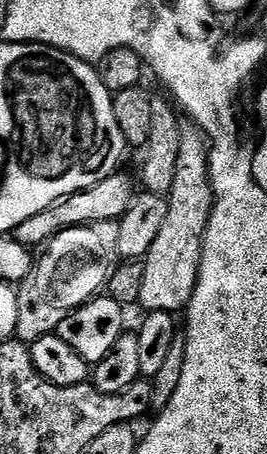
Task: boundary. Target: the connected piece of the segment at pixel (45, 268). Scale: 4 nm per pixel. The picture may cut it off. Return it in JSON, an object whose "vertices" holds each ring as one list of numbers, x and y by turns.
{"vertices":[[101,221,100,223,92,223,91,225,81,225,80,227,72,227,71,229,65,229,64,231,60,231,56,236,52,238,51,241,41,250,40,256,37,258,34,272,32,276,29,278,28,286,30,285,30,290,27,291,26,297,21,298,20,301,20,312,18,315,18,328,16,330,17,340,24,342,32,342,36,339,40,339,44,335,48,335,49,333,55,332,58,328,58,324,61,323,62,320,65,319,66,314,71,313,73,309,79,309,82,305,86,305,90,301,94,300,95,297,99,296,105,290,105,287,108,282,112,279,112,275,114,274,114,269,117,265,120,264,120,258,118,255,118,248,116,247,116,243,118,242,118,238,120,236,120,227,118,226,117,221]]}

